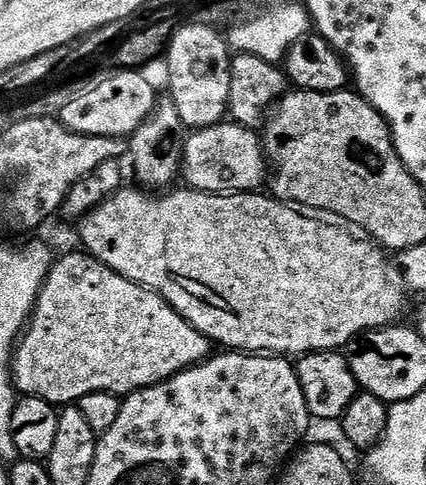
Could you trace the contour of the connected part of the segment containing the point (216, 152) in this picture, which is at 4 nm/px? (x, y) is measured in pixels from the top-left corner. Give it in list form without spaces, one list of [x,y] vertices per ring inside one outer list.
[[[234,122],[214,124],[192,131],[183,141],[182,179],[196,192],[230,194],[258,193],[268,183],[269,165],[265,159],[262,139],[252,129]]]

